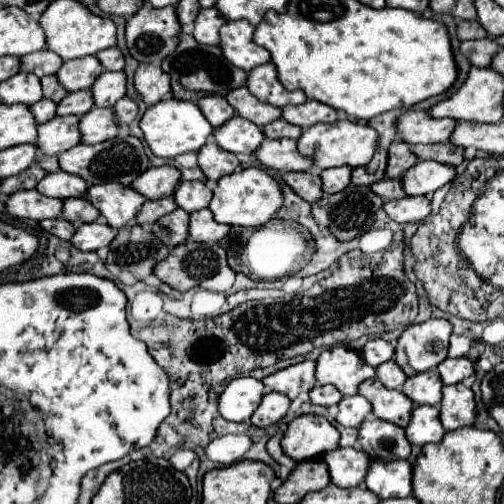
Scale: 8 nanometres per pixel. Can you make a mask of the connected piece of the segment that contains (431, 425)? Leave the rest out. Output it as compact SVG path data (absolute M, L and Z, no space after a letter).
M414 406L410 424L406 426L406 438L412 446L424 446L424 444L438 444L446 430L440 426L436 406Z

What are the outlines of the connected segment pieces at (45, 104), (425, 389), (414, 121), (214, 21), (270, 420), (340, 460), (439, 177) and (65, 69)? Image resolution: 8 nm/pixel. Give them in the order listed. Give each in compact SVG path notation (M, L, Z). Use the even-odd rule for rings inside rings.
M44 98L42 102L36 102L36 106L30 106L30 108L32 108L32 114L34 114L36 122L44 124L44 122L48 122L48 120L52 120L56 116L56 106L58 106L56 102Z
M434 370L410 376L402 386L402 392L414 404L438 404L440 402L440 390L442 390L442 382Z
M406 112L398 120L398 132L408 144L448 142L458 122L452 118L432 118L428 112Z
M204 8L200 10L196 22L194 22L194 38L204 46L220 44L220 28L224 24L224 18L216 8Z
M278 392L264 394L262 402L254 410L250 422L254 426L258 426L258 428L266 428L270 424L276 424L276 422L280 422L284 418L288 406L290 406L290 400L284 394L278 394Z
M334 448L324 454L324 462L328 464L332 484L352 488L364 480L364 470L368 470L372 460L358 448Z
M420 160L402 176L402 182L408 196L420 196L420 194L426 196L436 192L444 184L452 182L454 178L456 178L454 166L436 160Z
M92 56L92 58L74 58L72 62L64 62L56 76L68 92L76 92L90 88L102 72L104 68L100 60Z

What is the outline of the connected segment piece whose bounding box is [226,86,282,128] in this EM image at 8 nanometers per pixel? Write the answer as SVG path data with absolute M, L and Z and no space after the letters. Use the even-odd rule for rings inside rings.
M246 86L232 90L226 98L228 98L228 102L234 106L234 110L236 110L238 116L254 122L254 124L260 126L260 128L266 126L266 124L270 124L270 122L274 122L274 120L278 120L278 118L282 118L282 110L280 110L280 108L276 108L276 106L272 106L272 104L258 102L258 100L250 94L250 90L248 90Z

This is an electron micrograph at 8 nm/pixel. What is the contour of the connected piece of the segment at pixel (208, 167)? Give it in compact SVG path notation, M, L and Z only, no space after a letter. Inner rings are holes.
M212 140L206 146L202 146L202 150L198 150L198 164L206 174L206 178L214 182L218 182L218 178L226 174L232 174L240 166L236 154L220 150L220 146Z

